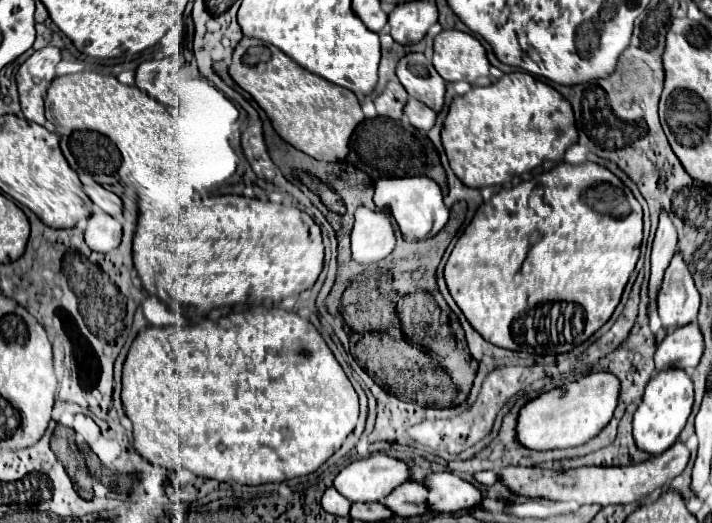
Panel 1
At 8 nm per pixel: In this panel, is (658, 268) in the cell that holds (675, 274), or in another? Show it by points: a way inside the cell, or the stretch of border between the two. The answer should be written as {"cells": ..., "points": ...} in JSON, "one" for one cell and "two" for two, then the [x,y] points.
{"cells":"two","points":[[656,315],[657,294],[659,288],[661,287],[666,267],[669,267],[670,261],[672,260],[674,253],[676,253],[676,251],[679,250]]}

